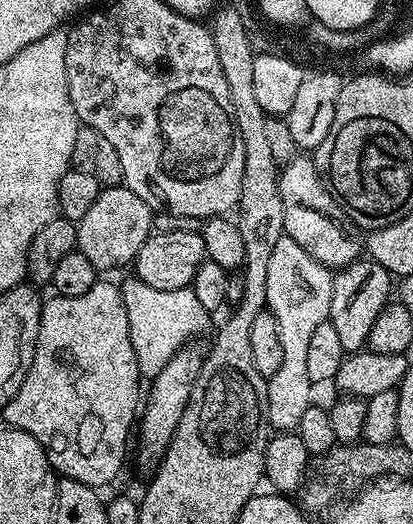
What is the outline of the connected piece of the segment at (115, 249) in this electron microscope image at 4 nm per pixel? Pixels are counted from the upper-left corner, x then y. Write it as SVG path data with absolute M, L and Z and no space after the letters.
M126 187L104 188L97 195L97 203L77 223L78 252L93 263L96 271L130 266L141 247L153 232L153 210L145 199L133 195Z

